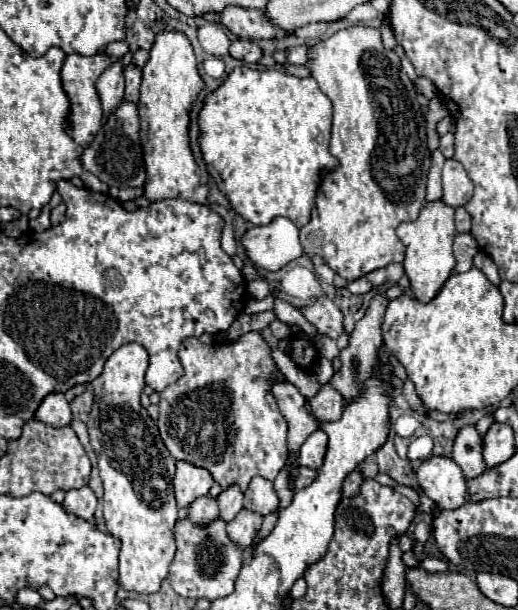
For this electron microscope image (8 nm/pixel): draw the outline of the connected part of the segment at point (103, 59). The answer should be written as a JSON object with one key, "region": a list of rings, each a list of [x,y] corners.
{"region":[[[72,53],[72,55],[66,57],[66,61],[62,65],[62,87],[64,87],[64,91],[68,95],[68,101],[70,101],[70,115],[68,115],[66,133],[80,145],[90,145],[94,135],[100,131],[104,111],[102,111],[102,105],[100,105],[94,83],[110,63],[112,63],[112,59],[106,57],[104,53],[98,53],[98,55],[92,55],[92,57]]]}

